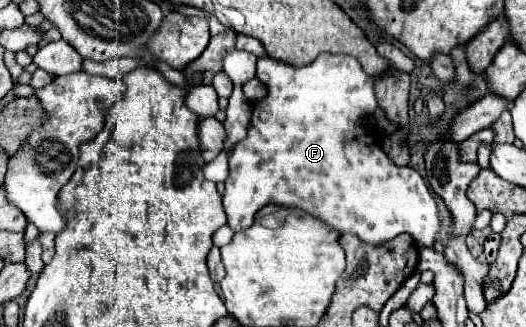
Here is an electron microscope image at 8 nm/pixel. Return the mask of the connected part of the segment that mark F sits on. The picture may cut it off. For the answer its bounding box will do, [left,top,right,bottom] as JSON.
[223,53,441,247]

